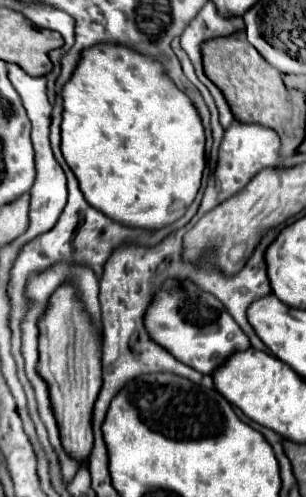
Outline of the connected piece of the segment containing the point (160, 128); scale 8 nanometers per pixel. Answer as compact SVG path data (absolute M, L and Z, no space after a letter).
M116 45L86 49L72 79L64 85L62 97L62 155L78 179L84 199L130 229L158 231L178 221L200 189L206 167L204 127L190 99L172 87L160 63Z

